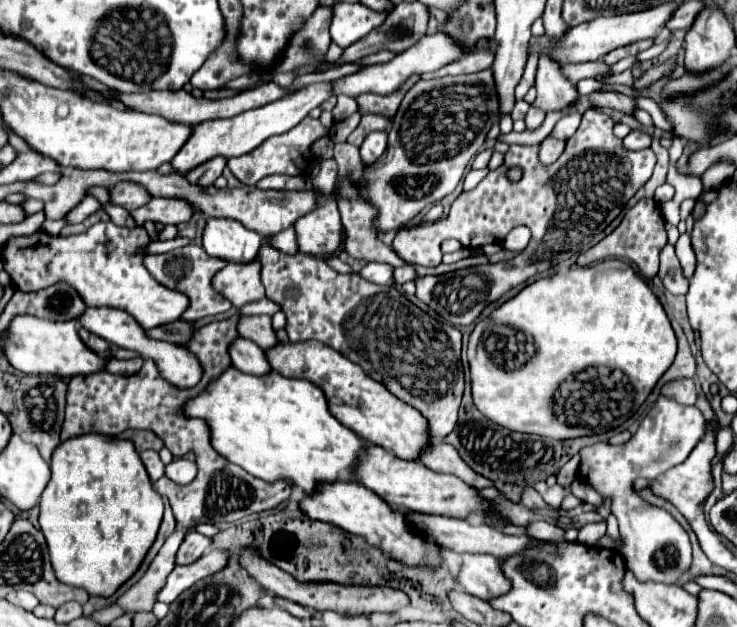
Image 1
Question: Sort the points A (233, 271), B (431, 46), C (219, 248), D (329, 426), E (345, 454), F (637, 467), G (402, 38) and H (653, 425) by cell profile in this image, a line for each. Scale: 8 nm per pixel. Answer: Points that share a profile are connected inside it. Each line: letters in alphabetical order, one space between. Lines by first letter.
A
B
C
D E
F H
G

